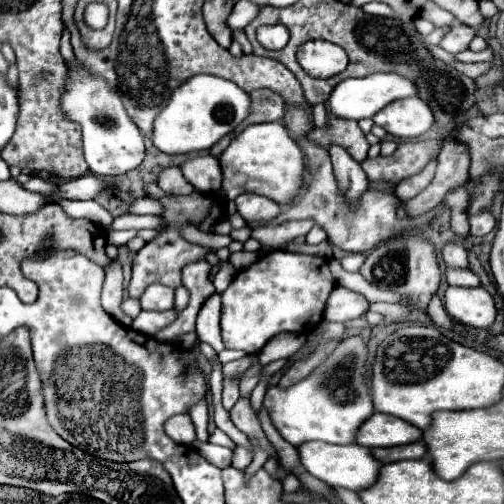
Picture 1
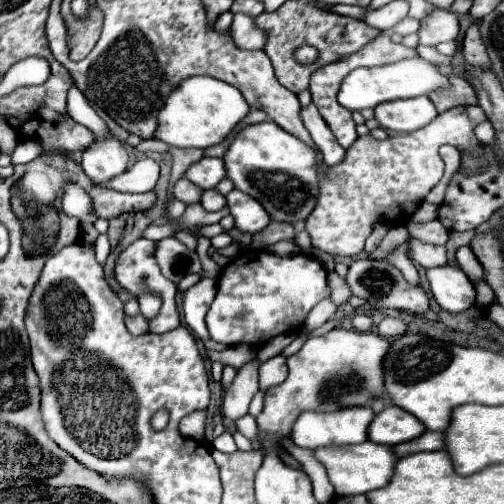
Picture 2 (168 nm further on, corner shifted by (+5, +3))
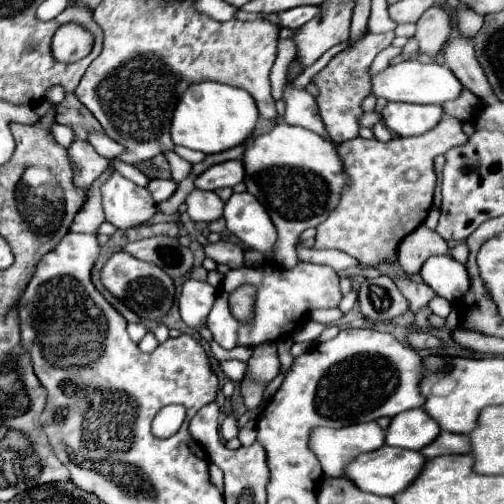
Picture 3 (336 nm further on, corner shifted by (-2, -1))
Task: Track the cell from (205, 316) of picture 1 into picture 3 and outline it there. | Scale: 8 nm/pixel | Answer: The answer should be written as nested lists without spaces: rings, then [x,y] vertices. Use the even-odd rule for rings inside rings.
[[[187,279],[179,293],[179,313],[181,319],[193,327],[199,329],[199,325],[205,325],[207,313],[211,311],[213,303],[217,299],[217,289],[211,287],[205,281]]]

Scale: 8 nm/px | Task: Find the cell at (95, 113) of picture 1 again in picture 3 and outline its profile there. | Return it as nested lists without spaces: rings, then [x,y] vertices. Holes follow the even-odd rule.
[[[117,171],[101,187],[101,193],[105,221],[117,229],[131,229],[135,225],[149,223],[157,213],[157,205],[151,193],[143,187],[137,187]]]

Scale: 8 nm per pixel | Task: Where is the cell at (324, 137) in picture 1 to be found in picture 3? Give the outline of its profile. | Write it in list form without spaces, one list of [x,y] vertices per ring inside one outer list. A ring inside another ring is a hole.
[[[369,33],[365,39],[361,39],[353,49],[337,53],[325,69],[321,69],[315,75],[315,83],[319,87],[317,95],[317,107],[319,107],[319,117],[325,125],[325,131],[333,143],[343,143],[349,139],[355,139],[359,133],[359,117],[363,113],[361,101],[371,93],[371,83],[369,83],[369,65],[373,63],[375,55],[383,51],[385,47],[391,45],[395,33],[383,33],[375,35]]]

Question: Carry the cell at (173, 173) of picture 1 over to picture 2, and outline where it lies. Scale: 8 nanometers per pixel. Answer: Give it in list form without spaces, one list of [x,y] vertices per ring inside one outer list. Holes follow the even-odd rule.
[[[182,177],[182,179],[178,179],[178,181],[174,183],[172,193],[174,193],[174,197],[176,197],[176,199],[184,201],[186,205],[200,201],[200,195],[202,195],[202,191],[200,191],[194,183],[190,183],[186,177]]]

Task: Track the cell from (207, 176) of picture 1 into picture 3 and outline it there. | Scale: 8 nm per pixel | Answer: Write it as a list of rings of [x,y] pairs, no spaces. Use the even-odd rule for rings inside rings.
[[[235,159],[235,161],[225,161],[219,165],[209,167],[203,175],[199,175],[195,179],[195,187],[197,189],[219,189],[219,187],[235,187],[237,183],[241,183],[245,177],[245,167],[243,161]]]

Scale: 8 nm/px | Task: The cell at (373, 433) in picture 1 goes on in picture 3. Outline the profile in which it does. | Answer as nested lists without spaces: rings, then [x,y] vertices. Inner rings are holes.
[[[411,409],[395,415],[385,433],[387,445],[421,451],[437,439],[441,429],[437,421],[431,419],[423,409]]]

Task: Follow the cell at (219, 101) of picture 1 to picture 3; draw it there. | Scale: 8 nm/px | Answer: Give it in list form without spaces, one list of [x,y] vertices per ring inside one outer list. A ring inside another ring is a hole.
[[[201,81],[191,87],[181,97],[173,113],[171,123],[171,139],[175,145],[183,145],[203,153],[221,153],[225,149],[243,145],[255,133],[259,113],[255,99],[239,87],[215,83],[215,81]]]

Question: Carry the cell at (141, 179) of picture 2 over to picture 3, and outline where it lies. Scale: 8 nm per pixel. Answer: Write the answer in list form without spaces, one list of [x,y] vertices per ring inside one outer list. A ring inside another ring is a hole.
[[[153,179],[153,181],[149,181],[147,189],[151,191],[155,203],[163,203],[163,201],[167,201],[175,193],[177,183],[173,179]]]

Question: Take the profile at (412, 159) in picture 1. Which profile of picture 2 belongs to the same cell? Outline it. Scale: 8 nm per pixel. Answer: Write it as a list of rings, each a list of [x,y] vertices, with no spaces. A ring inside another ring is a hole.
[[[468,105],[448,109],[420,131],[408,135],[388,137],[386,141],[376,141],[372,135],[358,137],[346,151],[344,163],[330,167],[320,183],[318,203],[306,219],[306,231],[312,237],[312,245],[330,255],[354,257],[364,251],[364,243],[378,221],[392,227],[406,225],[412,211],[444,174],[443,164],[438,164],[438,149],[442,145],[456,145],[462,153],[464,175],[482,173],[486,163],[478,153],[482,143],[476,139],[474,129],[486,119],[482,107]]]

